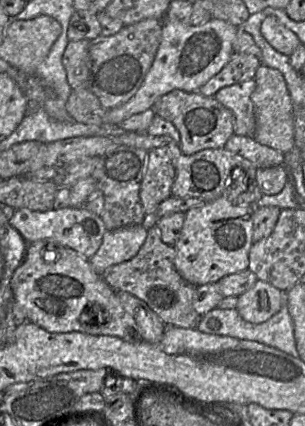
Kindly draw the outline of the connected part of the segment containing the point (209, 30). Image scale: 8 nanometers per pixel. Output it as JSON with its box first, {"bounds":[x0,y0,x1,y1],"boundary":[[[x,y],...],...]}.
{"bounds":[106,18,238,125],"boundary":[[[167,18],[161,21],[161,42],[141,87],[125,104],[106,110],[106,122],[119,125],[132,115],[152,109],[161,96],[172,90],[198,92],[201,86],[221,71],[233,54],[232,46],[238,27],[228,22],[214,18],[200,25],[184,24]]]}

